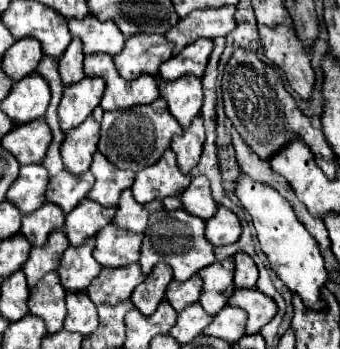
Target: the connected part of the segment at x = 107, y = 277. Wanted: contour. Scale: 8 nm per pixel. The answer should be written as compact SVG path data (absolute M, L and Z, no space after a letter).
M138 262L128 264L126 268L116 268L116 270L102 268L86 292L96 306L98 304L118 304L118 302L130 300L132 290L140 282L144 282L144 278L146 276L142 276Z

